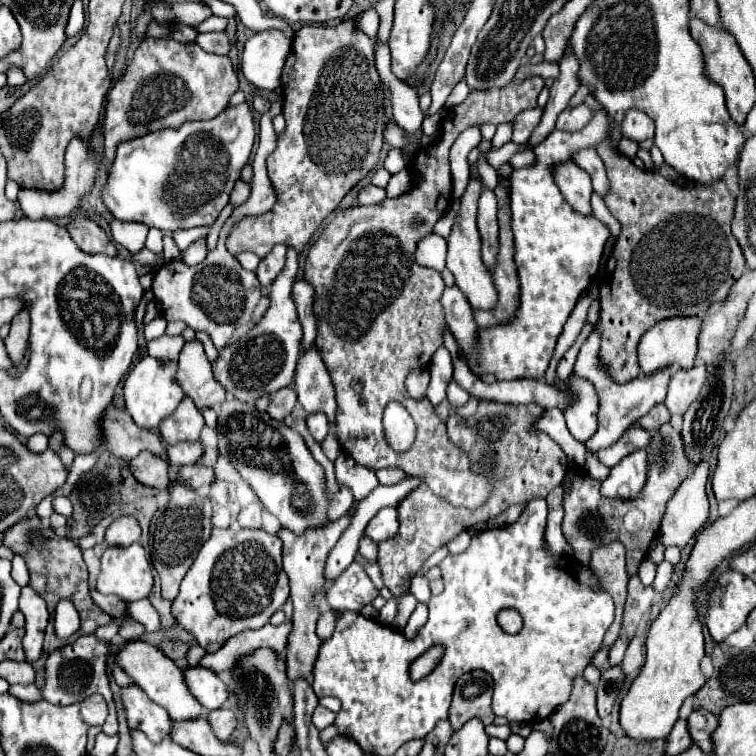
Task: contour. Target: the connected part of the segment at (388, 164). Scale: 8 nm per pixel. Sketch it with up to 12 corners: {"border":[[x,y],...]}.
{"border":[[391,149],[383,167],[399,173],[405,167],[399,149]]}

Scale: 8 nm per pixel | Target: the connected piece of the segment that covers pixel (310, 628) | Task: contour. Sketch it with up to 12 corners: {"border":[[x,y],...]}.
{"border":[[349,515],[295,535],[281,527],[291,585],[289,679],[313,681],[323,567]]}

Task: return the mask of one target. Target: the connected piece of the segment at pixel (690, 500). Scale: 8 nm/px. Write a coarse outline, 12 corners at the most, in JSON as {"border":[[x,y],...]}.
{"border":[[709,461],[669,499],[659,539],[685,547],[709,517]]}

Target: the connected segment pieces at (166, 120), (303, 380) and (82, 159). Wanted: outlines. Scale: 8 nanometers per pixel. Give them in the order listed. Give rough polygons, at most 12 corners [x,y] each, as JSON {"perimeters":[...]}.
{"perimeters":[[[147,37],[109,91],[103,157],[217,117],[229,57]],[[305,349],[297,363],[297,401],[321,411],[335,433],[335,393],[317,353]],[[75,137],[65,185],[55,193],[19,191],[29,219],[65,219],[91,191],[99,161]]]}

